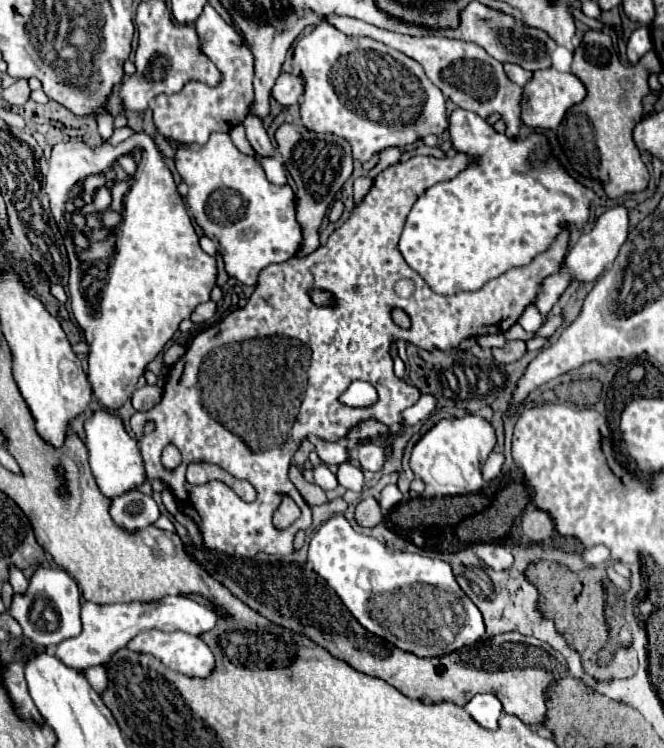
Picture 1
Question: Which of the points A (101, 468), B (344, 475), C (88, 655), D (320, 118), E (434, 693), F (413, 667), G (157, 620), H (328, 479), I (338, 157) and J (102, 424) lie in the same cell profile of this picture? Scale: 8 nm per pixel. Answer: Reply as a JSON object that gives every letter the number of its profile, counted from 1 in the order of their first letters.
{"A":1,"B":2,"C":3,"D":4,"E":5,"F":5,"G":3,"H":6,"I":7,"J":1}

